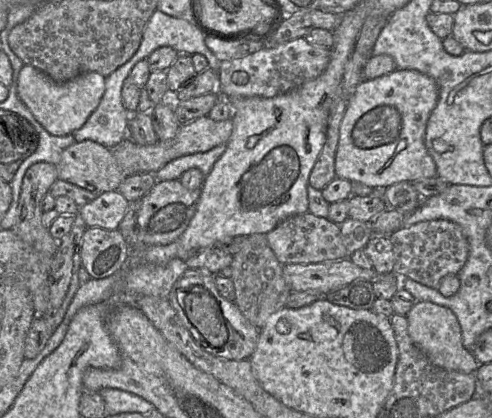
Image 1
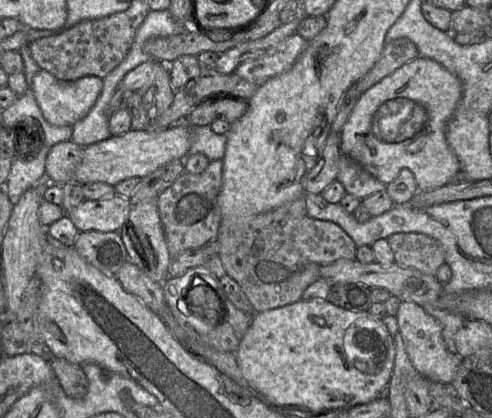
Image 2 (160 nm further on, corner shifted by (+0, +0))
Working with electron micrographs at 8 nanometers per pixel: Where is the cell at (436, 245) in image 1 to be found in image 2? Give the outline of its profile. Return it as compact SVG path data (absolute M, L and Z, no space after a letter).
M398 232L387 237L394 260L402 268L435 275L445 263L445 251L435 238L418 232Z

